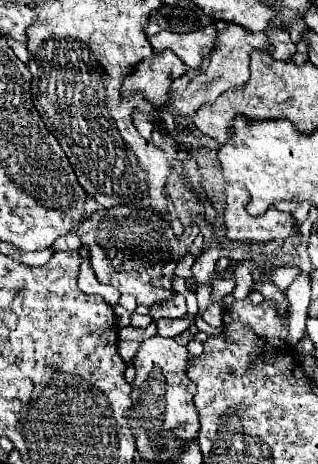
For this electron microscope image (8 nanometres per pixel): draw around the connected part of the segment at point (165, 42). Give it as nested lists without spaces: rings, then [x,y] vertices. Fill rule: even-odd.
[[[206,25],[194,33],[172,33],[172,31],[160,31],[152,37],[148,37],[154,53],[160,53],[164,49],[172,49],[188,67],[198,67],[204,57],[210,55],[216,41],[216,29],[214,25]]]

